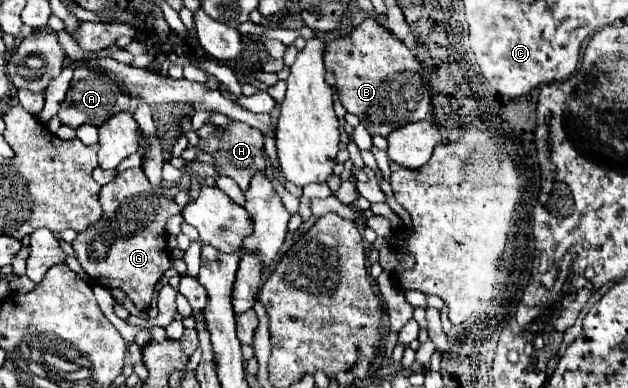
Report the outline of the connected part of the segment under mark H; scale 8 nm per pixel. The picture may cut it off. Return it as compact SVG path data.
M233 121L229 127L225 127L227 135L223 139L215 139L213 133L207 137L207 139L201 139L199 141L199 149L211 153L215 157L215 163L217 163L217 171L219 175L229 175L231 179L237 181L237 185L247 191L249 189L249 183L251 183L251 177L257 173L257 171L265 171L267 169L267 159L265 159L265 151L263 151L263 133L251 125L245 125L245 123L239 123L239 121Z

